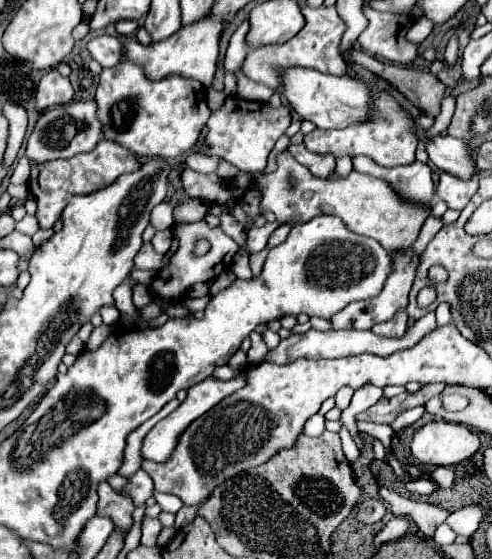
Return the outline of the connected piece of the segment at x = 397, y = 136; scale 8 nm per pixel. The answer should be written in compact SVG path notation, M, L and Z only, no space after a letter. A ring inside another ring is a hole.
M373 88L371 92L373 96L373 110L375 116L355 124L355 126L347 126L341 130L313 130L311 134L305 134L303 144L307 146L307 150L315 152L315 154L333 154L335 158L341 156L369 156L373 162L377 162L379 166L401 166L401 164L411 164L415 162L415 148L417 148L417 126L413 116L385 90L385 88Z

